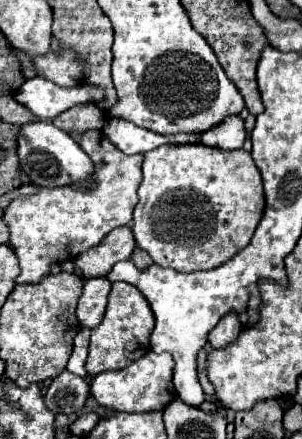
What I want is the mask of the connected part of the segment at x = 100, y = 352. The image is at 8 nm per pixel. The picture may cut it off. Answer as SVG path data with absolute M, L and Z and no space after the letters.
M114 282L108 294L106 314L102 322L90 330L90 350L86 360L88 376L96 376L106 370L120 370L150 352L150 334L154 330L154 324L154 312L144 300L142 292L128 282Z

